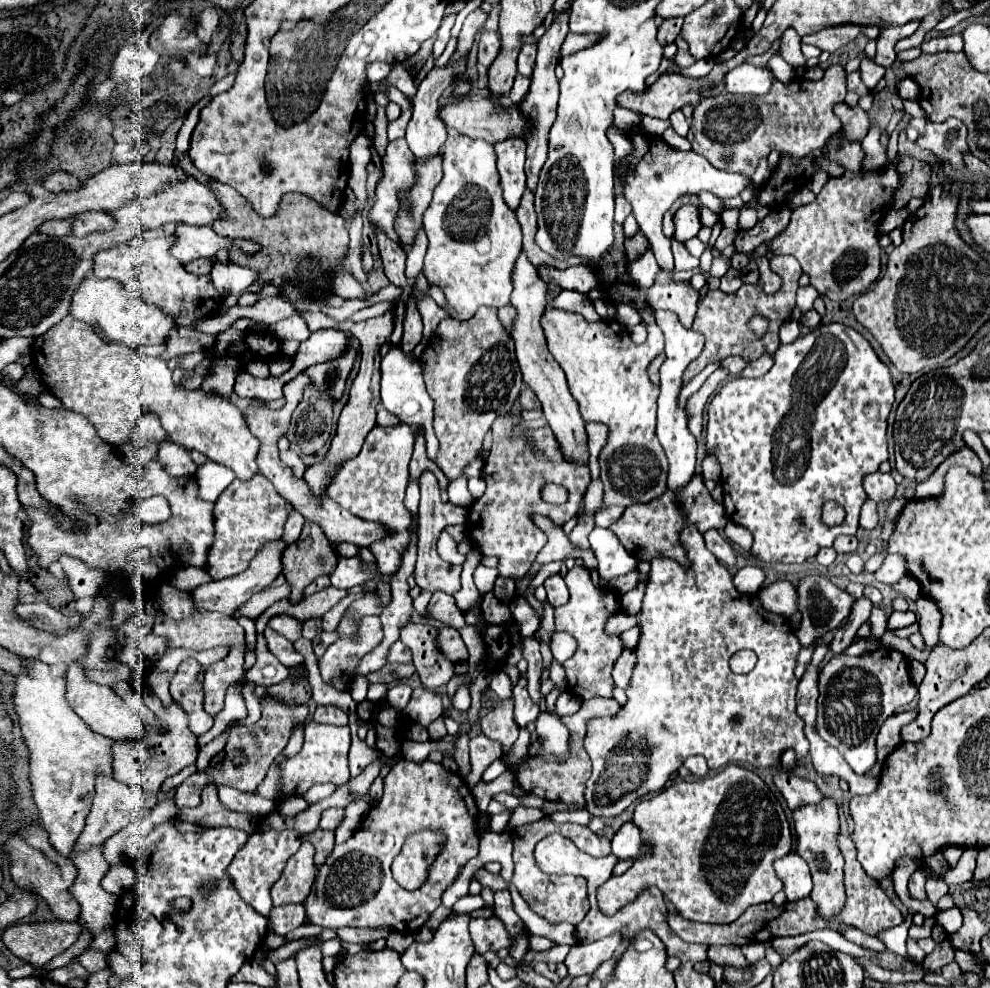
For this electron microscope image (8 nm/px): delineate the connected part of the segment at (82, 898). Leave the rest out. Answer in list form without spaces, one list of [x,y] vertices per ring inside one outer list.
[[[101,845],[99,849],[79,853],[79,857],[73,857],[73,863],[77,865],[79,875],[71,893],[75,893],[75,899],[81,903],[81,919],[85,921],[87,931],[95,937],[113,925],[119,905],[119,897],[101,887],[109,863],[101,855]]]

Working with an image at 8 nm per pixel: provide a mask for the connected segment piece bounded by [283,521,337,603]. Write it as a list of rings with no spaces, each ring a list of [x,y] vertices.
[[[305,521],[301,537],[283,553],[283,575],[293,591],[289,601],[299,603],[303,589],[319,575],[331,575],[337,567],[337,555],[321,525]]]

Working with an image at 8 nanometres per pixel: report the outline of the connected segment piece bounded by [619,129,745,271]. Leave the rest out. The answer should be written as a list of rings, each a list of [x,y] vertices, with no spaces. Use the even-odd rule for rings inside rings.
[[[641,129],[631,133],[631,141],[633,141],[633,153],[629,157],[629,165],[619,169],[619,173],[625,177],[625,197],[633,207],[633,213],[641,227],[641,233],[647,237],[659,267],[673,271],[671,243],[663,235],[663,229],[661,229],[663,215],[669,211],[673,201],[679,195],[685,195],[685,193],[695,195],[699,191],[711,191],[713,195],[717,195],[721,199],[737,197],[743,191],[745,179],[739,173],[727,173],[727,171],[715,169],[699,153],[677,151],[677,149],[669,147],[661,137],[645,135]]]

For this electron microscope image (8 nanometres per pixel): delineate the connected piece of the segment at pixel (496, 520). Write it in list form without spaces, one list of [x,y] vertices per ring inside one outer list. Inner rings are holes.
[[[515,403],[511,411],[499,417],[493,427],[493,447],[485,459],[483,479],[487,481],[485,493],[473,501],[467,515],[467,535],[487,557],[497,557],[499,577],[521,579],[535,555],[547,543],[545,533],[535,527],[531,521],[531,513],[545,513],[555,525],[565,525],[579,509],[581,497],[591,481],[589,469],[575,469],[565,457],[559,453],[559,443],[549,427],[543,429],[521,429],[513,435],[513,429],[519,425],[521,405]],[[545,483],[559,483],[569,489],[569,501],[565,505],[551,505],[541,499],[539,489]]]

